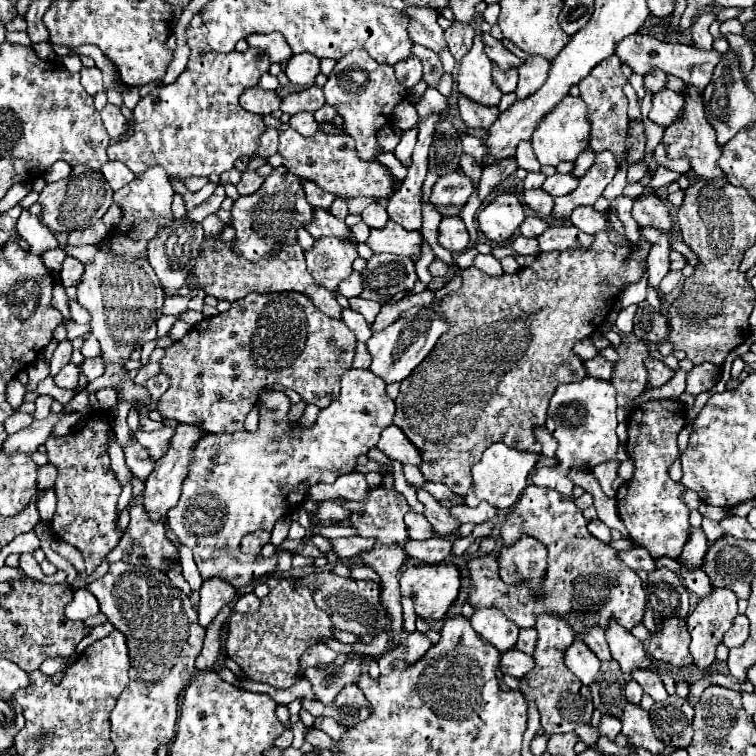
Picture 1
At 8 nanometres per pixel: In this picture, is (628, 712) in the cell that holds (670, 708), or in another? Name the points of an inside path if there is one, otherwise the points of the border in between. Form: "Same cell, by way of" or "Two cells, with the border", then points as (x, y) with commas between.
Two cells, with the border (648, 712), (651, 723), (653, 724), (654, 734), (659, 739), (661, 739), (661, 741), (665, 743), (666, 746)

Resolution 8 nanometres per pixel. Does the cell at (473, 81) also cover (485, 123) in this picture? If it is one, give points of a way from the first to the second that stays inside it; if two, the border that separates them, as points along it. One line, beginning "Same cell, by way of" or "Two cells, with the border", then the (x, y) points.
Two cells, with the border (460, 95), (464, 95), (464, 97), (468, 97), (468, 99), (471, 99), (475, 103), (480, 103), (481, 105), (487, 107), (498, 106)

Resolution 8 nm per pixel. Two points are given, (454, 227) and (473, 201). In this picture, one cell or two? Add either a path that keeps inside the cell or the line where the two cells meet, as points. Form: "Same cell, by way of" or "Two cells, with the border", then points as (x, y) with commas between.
Two cells, with the border (460, 216), (467, 227), (468, 234), (470, 236), (470, 242)

